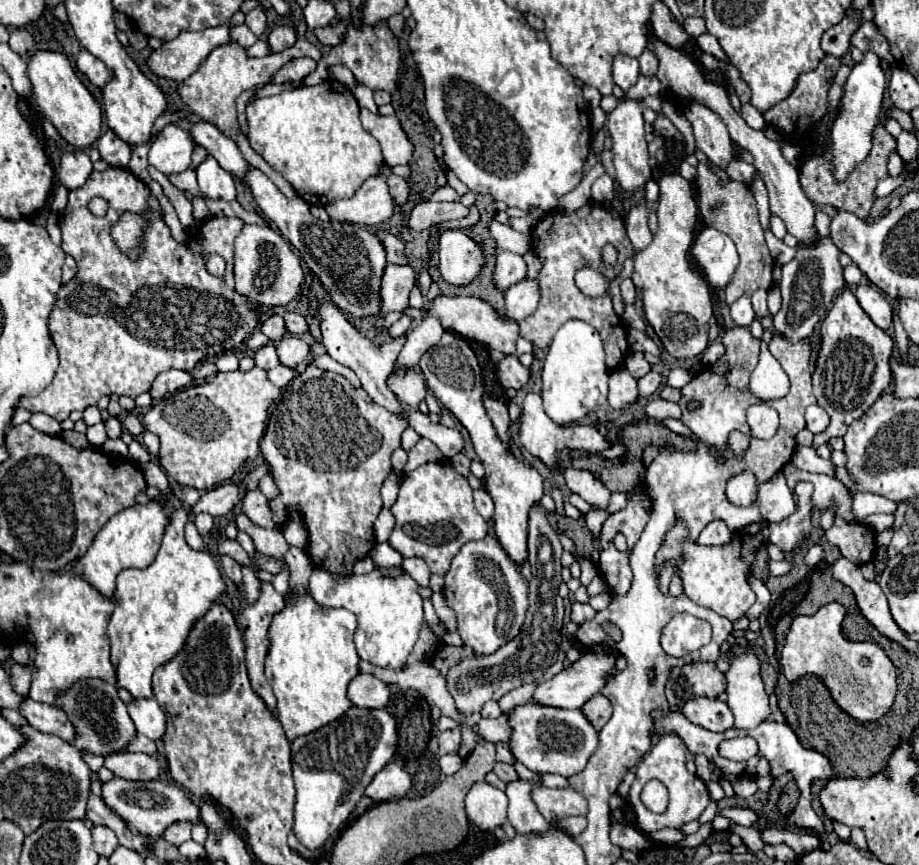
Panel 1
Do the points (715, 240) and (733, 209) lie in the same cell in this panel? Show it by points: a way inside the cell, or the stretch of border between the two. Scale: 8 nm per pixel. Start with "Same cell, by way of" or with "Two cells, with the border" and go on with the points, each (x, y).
Two cells, with the border (706, 227), (715, 228), (728, 234), (738, 249), (739, 266), (735, 271), (732, 283), (728, 284), (726, 289)

